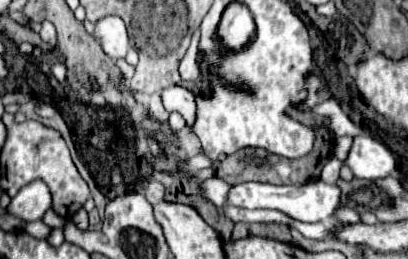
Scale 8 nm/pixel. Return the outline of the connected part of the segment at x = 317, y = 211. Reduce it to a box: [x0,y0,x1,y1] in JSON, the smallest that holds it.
[228,180,340,222]

